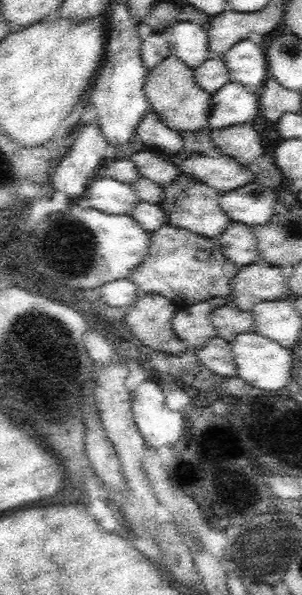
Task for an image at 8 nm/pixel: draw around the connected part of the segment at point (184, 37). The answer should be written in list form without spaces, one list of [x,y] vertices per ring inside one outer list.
[[[176,22],[172,28],[168,28],[168,38],[172,56],[178,56],[184,64],[194,70],[212,56],[208,32],[198,24]]]

